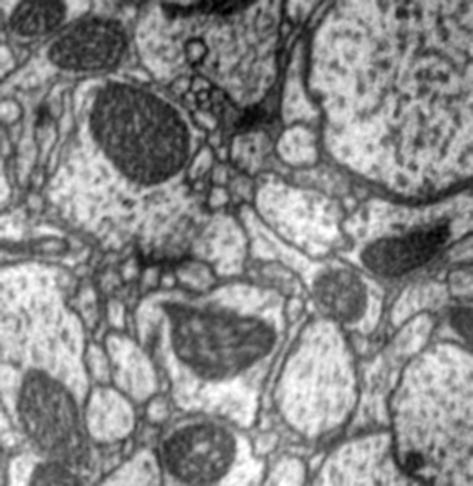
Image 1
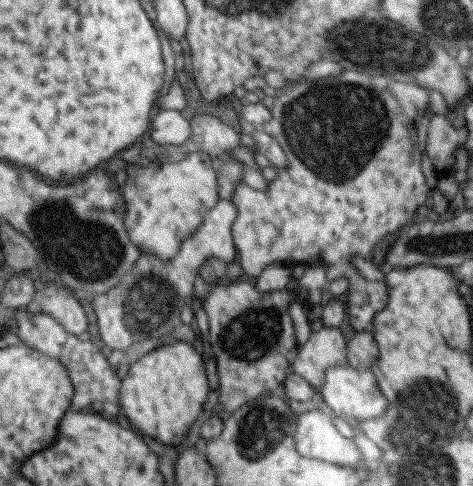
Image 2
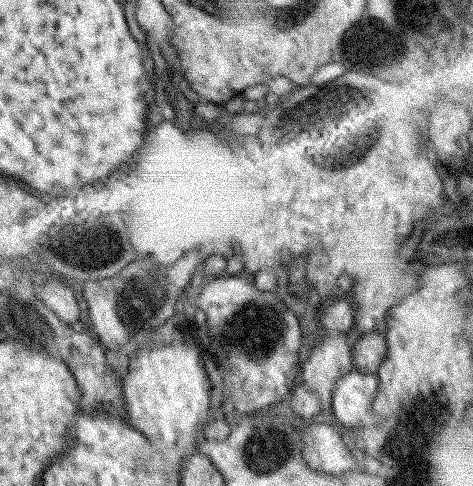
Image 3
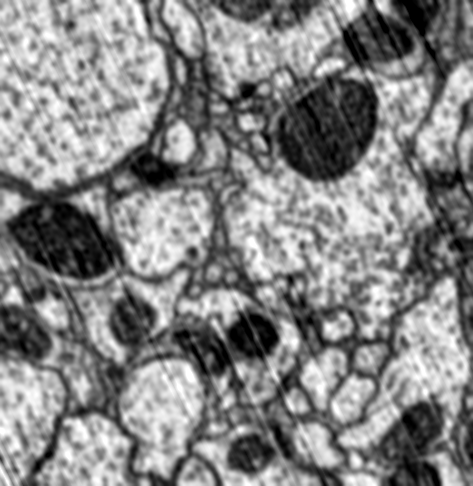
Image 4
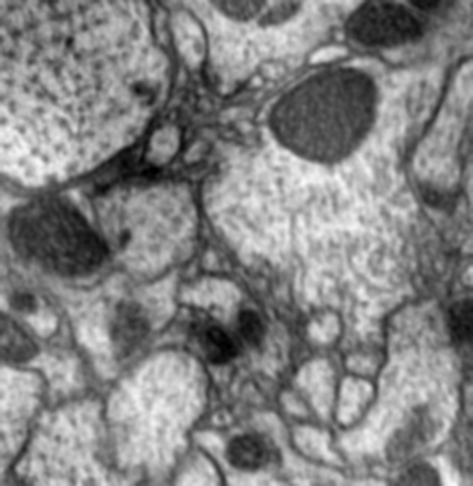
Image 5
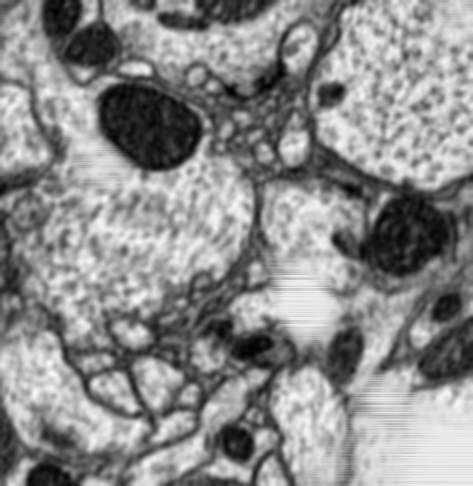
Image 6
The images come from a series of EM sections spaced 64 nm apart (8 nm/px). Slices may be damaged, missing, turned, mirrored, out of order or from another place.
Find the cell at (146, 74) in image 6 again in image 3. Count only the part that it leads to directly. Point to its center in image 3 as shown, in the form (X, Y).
(332, 71)

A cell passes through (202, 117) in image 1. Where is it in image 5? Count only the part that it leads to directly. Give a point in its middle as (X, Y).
(233, 113)

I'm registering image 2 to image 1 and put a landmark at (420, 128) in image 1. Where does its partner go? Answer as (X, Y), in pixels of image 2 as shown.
(66, 120)

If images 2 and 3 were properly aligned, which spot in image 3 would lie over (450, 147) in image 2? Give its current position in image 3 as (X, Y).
(453, 136)

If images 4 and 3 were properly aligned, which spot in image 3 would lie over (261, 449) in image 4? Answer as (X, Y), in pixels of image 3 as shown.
(268, 452)

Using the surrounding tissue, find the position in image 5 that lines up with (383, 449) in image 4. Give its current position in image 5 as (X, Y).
(386, 451)

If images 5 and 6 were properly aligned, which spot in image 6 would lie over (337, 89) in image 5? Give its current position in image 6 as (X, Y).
(130, 101)

